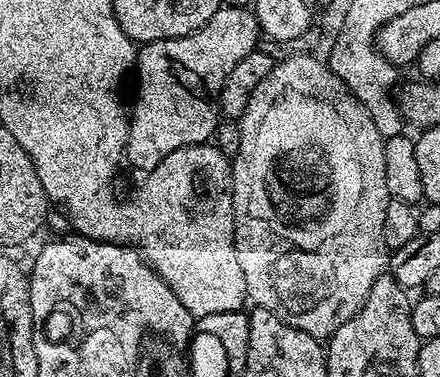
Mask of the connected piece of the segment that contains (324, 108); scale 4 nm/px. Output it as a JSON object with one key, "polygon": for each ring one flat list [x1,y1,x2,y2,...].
{"polygon":[[293,55,290,59,274,62,271,73,255,85,251,97,247,101,247,109,239,120,241,136,239,137,239,153,232,156,233,168,233,220,235,221,235,253,239,261,239,269,243,269,245,295,253,298,256,306,275,313,287,325,299,329,303,333,313,335,318,341,328,340,347,321,351,321,365,304,367,293,371,293,371,285,379,276,387,271,387,248,383,237,383,221,387,217,389,194,387,193,387,176,383,166,385,139,379,133,369,110,356,99,343,85,328,62,316,59,313,55]]}

